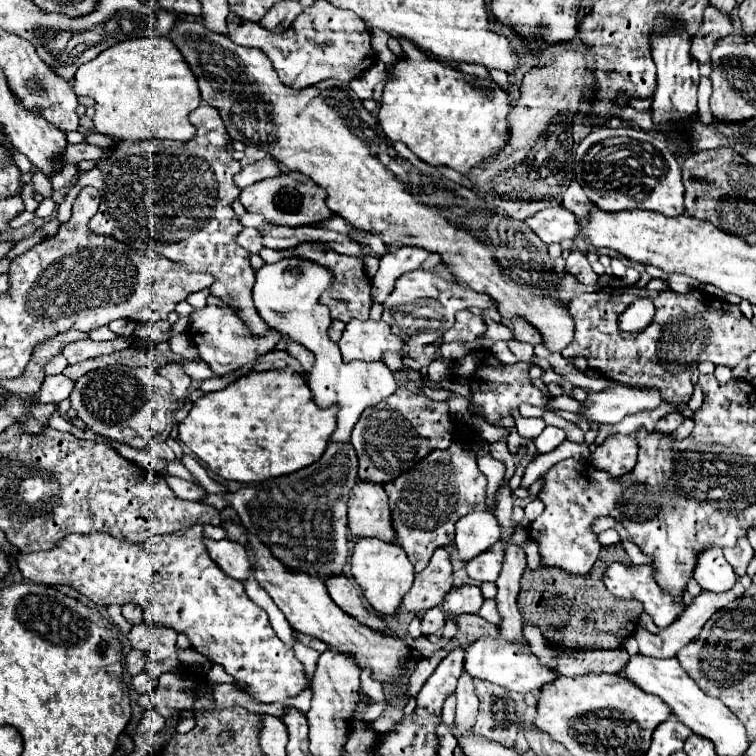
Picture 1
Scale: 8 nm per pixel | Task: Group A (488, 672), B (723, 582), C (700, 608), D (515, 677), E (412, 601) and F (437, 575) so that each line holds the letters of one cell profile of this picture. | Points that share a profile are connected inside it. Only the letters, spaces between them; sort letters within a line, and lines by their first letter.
A D
B
C
E F

